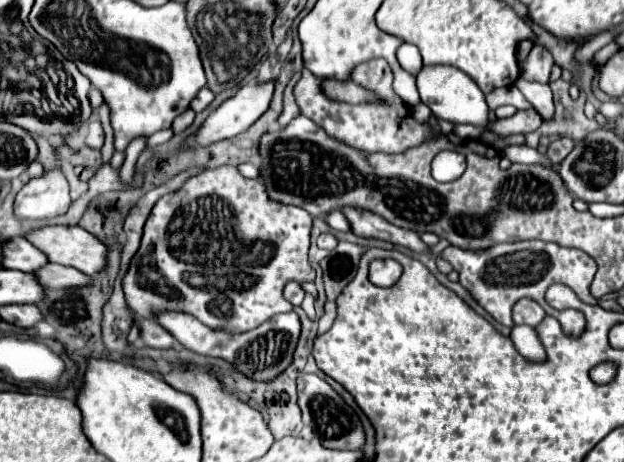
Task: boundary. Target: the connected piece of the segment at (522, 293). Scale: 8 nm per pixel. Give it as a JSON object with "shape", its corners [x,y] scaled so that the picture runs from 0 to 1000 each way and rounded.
{"shape":[[[853,517],[853,522],[830,522],[830,526],[804,526],[804,530],[792,530],[785,539],[766,539],[766,543],[747,543],[747,539],[734,539],[734,535],[721,530],[702,556],[712,556],[728,578],[728,587],[737,591],[737,613],[756,634],[756,643],[795,695],[801,695],[811,708],[824,708],[821,665],[827,652],[837,643],[849,643],[849,647],[862,652],[862,660],[869,660],[878,682],[888,682],[897,695],[901,716],[910,729],[933,725],[933,716],[939,712],[936,682],[891,673],[875,656],[872,639],[885,613],[910,617],[938,656],[947,660],[958,656],[946,639],[946,613],[955,591],[955,569],[946,552],[939,552],[936,543],[926,543],[926,539],[897,535],[891,526]]]}

